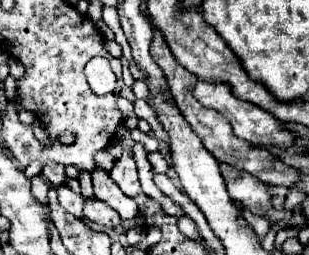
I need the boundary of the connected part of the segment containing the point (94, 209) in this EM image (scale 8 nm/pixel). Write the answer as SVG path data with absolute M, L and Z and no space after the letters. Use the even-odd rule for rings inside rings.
M97 199L85 201L85 217L97 225L105 225L111 229L117 229L121 225L121 217L117 215L117 211Z

